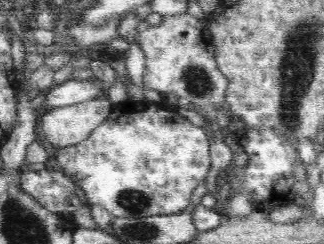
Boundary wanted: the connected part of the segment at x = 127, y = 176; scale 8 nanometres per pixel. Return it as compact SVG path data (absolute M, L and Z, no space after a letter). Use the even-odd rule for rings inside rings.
M128 100L125 101L125 103L122 103L122 105L114 104L112 116L107 117L107 120L104 123L101 123L99 127L92 132L92 135L87 137L87 139L74 146L58 148L54 154L52 164L56 169L65 172L73 182L75 182L75 186L79 187L79 192L83 194L86 203L103 207L104 210L109 211L115 218L141 218L149 217L151 215L173 215L181 213L181 211L191 203L193 191L206 181L205 177L207 172L212 167L209 134L210 133L206 129L193 125L191 121L180 116L177 111L167 109L166 106L148 102L147 100Z

